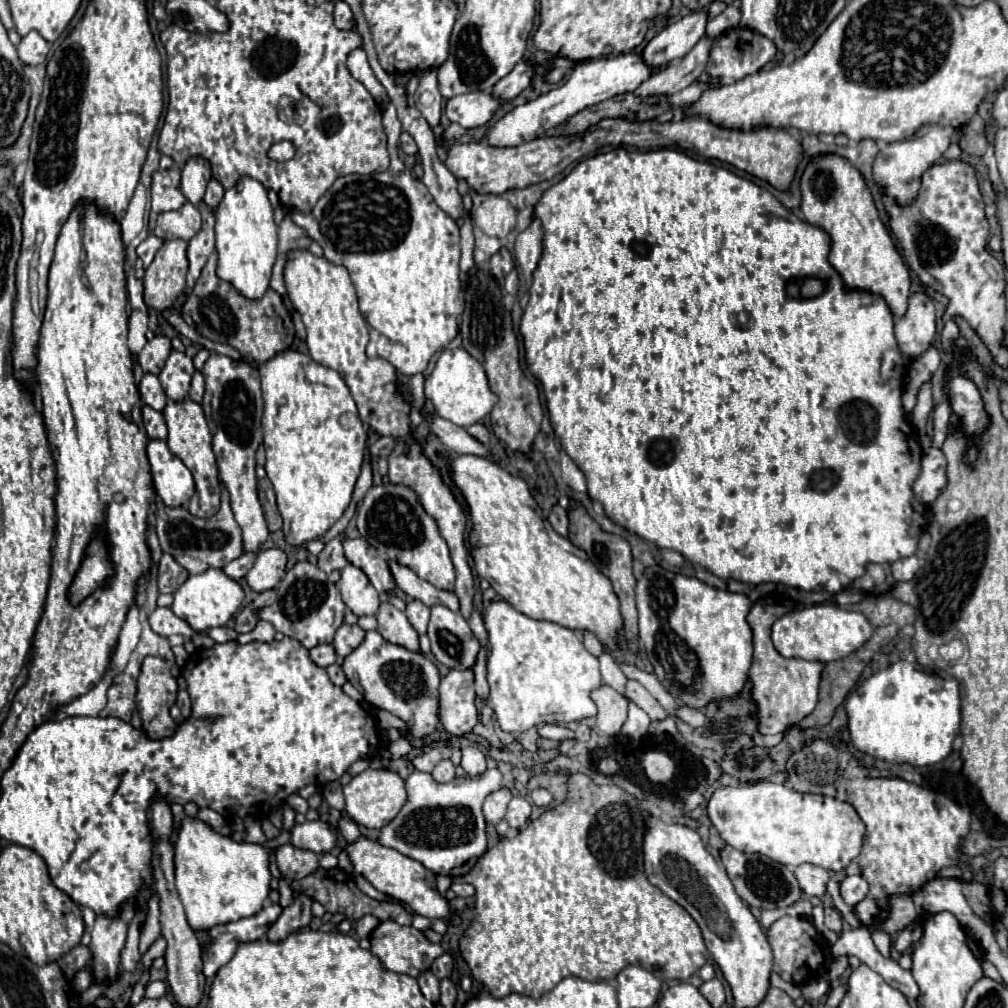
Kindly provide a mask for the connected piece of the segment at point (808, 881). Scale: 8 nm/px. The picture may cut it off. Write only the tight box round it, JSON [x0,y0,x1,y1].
[795,863,831,897]

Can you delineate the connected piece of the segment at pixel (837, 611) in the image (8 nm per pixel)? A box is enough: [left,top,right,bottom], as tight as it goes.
[773,603,873,663]

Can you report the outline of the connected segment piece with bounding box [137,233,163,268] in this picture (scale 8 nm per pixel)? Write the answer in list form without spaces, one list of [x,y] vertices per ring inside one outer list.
[[[153,233],[137,247],[137,255],[143,259],[144,268],[153,261],[153,257],[155,257],[155,253],[157,253],[157,249],[163,245],[163,239],[159,239],[159,237],[155,237]]]

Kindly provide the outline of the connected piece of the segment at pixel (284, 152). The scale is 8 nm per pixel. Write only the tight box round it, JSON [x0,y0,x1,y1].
[268,141,295,162]

